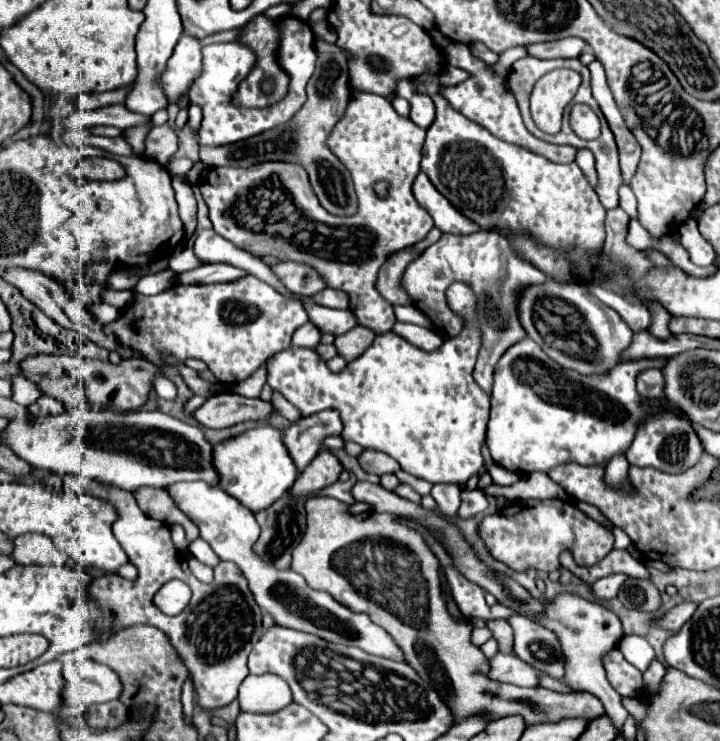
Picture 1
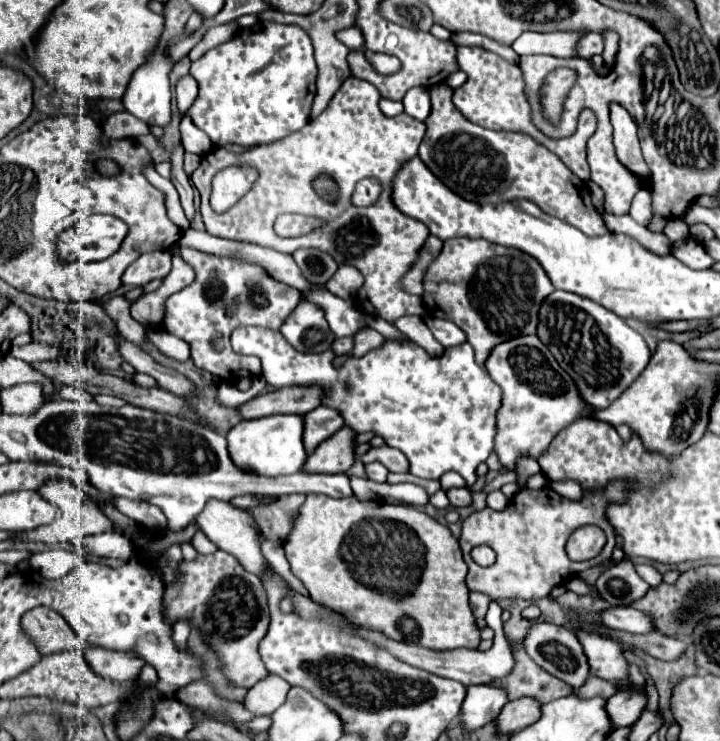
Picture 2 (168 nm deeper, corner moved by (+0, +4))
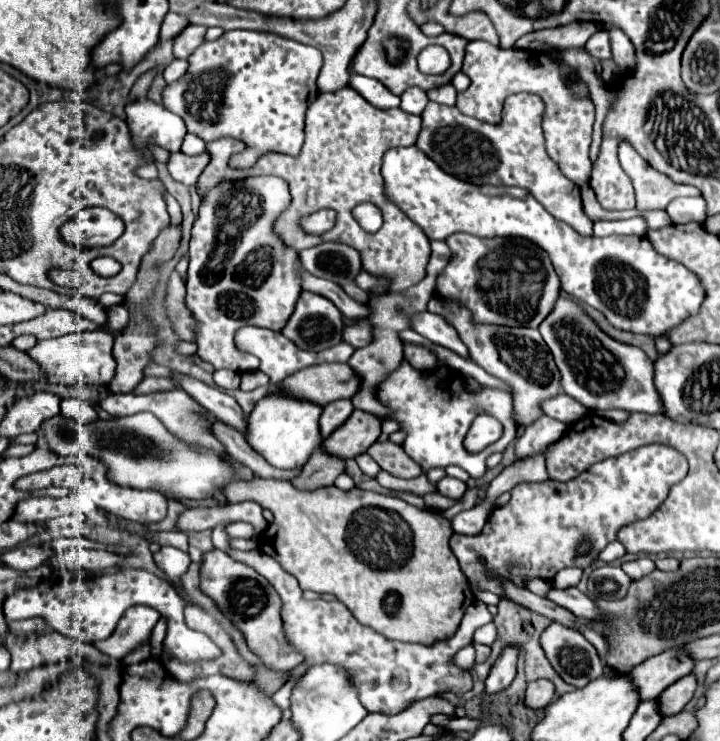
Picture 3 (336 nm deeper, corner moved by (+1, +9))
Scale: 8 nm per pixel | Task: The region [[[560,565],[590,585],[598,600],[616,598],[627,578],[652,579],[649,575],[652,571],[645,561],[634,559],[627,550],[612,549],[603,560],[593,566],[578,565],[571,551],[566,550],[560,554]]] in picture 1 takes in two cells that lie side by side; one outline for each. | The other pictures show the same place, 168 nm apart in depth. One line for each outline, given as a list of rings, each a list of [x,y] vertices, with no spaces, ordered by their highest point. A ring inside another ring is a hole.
[[[612,549],[603,560],[593,566],[578,565],[571,551],[566,550],[560,554],[560,565],[590,586],[595,581],[613,574],[623,574],[628,578],[652,579],[649,575],[652,571],[645,561],[634,559],[627,550]]]
[[[613,574],[601,578],[590,586],[594,597],[598,600],[611,600],[616,598],[621,585],[627,580],[628,576],[623,574]]]

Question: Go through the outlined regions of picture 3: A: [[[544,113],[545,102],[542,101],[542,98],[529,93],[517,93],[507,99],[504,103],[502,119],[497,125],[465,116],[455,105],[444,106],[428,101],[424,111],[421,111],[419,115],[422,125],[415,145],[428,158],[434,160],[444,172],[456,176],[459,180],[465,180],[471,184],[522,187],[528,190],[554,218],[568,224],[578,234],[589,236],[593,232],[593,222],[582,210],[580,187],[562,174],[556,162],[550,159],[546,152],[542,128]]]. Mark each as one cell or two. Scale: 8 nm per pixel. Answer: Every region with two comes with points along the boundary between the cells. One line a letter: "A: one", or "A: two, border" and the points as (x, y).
A: one

